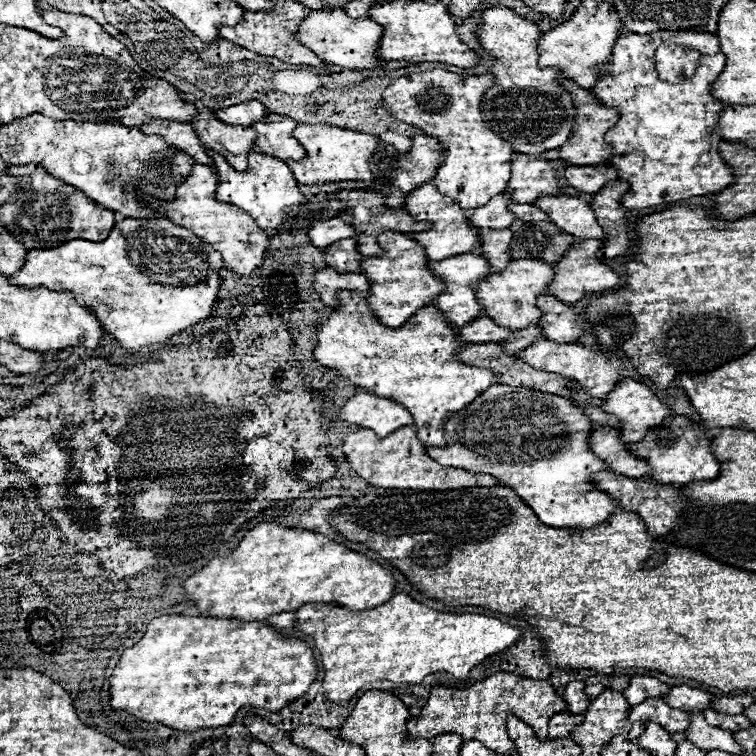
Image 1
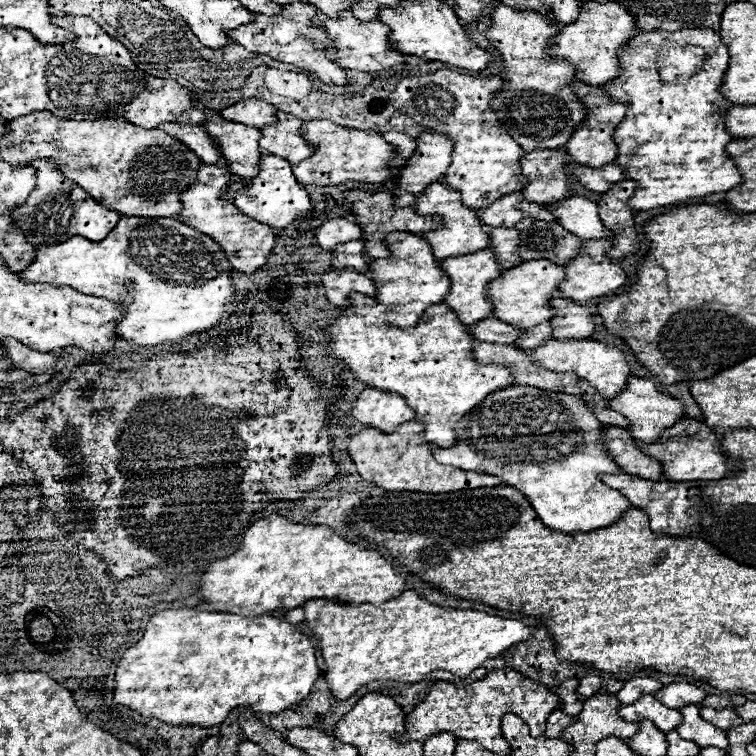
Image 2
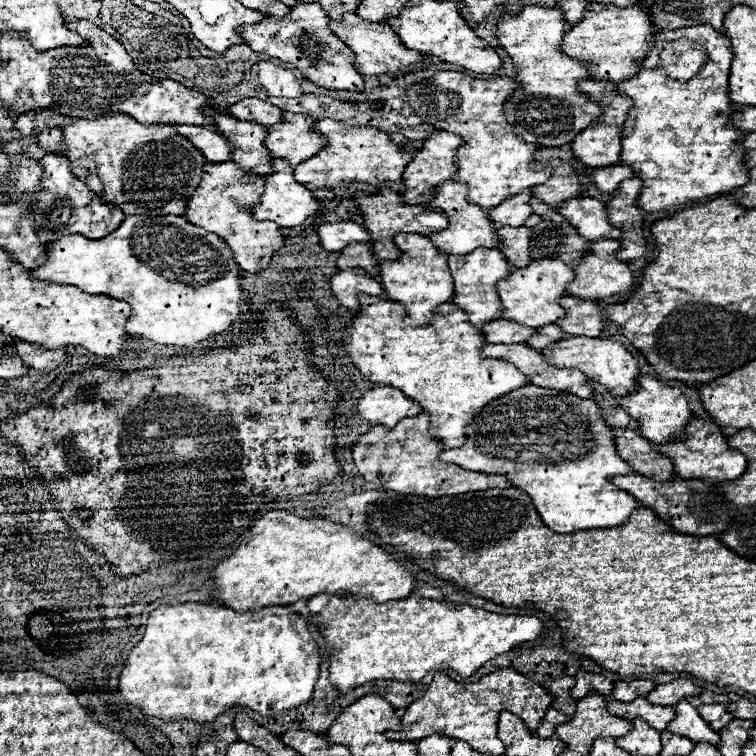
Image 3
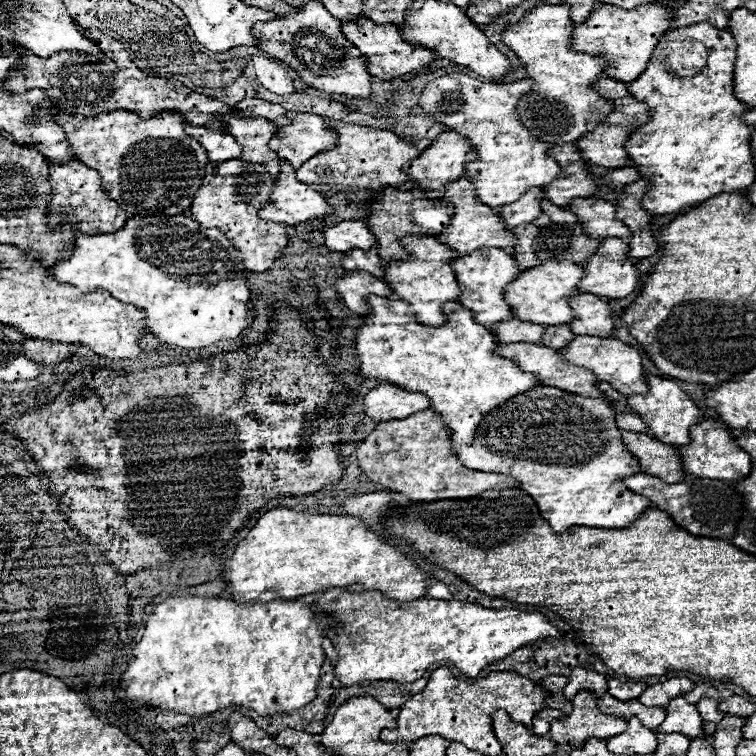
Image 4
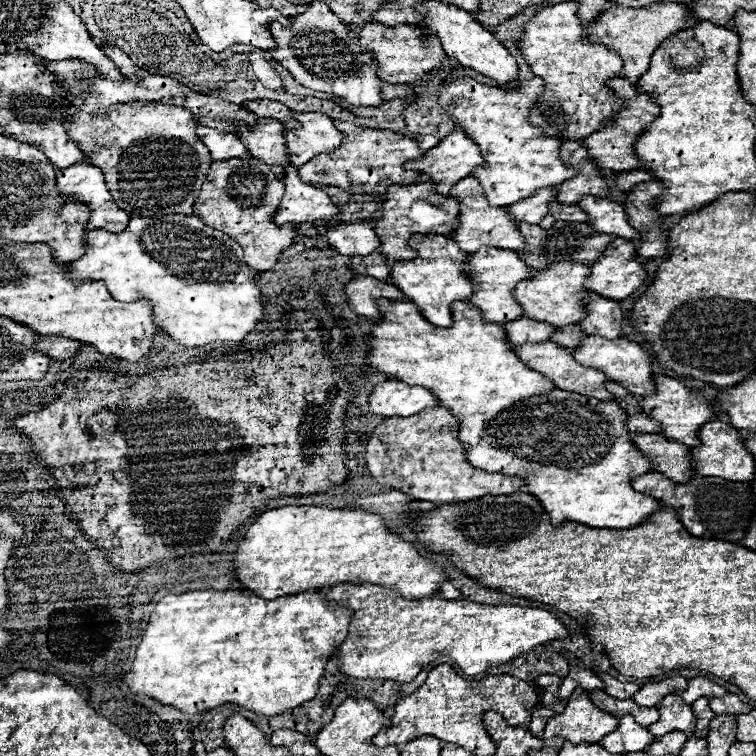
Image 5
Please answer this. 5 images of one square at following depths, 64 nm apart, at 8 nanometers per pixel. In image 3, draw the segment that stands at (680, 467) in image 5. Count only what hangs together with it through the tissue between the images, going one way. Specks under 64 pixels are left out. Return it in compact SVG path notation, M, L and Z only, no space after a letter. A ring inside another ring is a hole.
M614 428L614 440L618 448L618 456L632 464L634 474L642 474L656 482L674 480L672 462L664 454L654 452L654 444L638 436L634 430Z

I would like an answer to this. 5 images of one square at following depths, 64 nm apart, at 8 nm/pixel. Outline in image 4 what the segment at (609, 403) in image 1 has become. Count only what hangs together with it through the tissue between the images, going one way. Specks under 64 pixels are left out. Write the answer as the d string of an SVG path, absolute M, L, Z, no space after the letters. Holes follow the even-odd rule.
M646 374L644 378L648 384L648 392L640 394L640 396L630 396L628 406L648 424L648 436L652 436L664 444L674 444L674 446L688 444L690 442L690 426L694 426L702 420L702 412L694 406L694 402L688 398L688 394L684 394L680 390L680 386L676 382L670 382L660 376L652 376L652 374ZM656 404L664 412L656 412Z

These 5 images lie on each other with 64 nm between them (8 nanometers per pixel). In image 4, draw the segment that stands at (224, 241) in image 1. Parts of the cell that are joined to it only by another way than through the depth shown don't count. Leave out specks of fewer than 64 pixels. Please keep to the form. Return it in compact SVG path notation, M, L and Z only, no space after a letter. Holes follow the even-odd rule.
M242 160L208 162L204 182L198 188L190 210L192 220L196 220L202 228L218 228L224 232L224 236L228 236L228 240L232 240L232 246L240 250L246 270L266 272L272 268L276 252L288 246L288 234L284 224L258 218L258 208L268 202L274 180L268 172L258 174L256 170L264 170L264 166L248 164Z

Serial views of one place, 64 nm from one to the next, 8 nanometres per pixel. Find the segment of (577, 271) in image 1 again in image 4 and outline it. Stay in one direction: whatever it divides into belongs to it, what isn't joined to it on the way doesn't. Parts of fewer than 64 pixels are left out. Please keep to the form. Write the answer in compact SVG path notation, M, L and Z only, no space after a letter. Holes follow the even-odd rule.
M620 238L602 240L596 254L592 254L592 260L588 260L588 264L582 266L584 280L580 280L576 290L580 294L594 294L600 298L624 298L624 296L628 296L638 286L638 272L636 272L636 266L626 258L626 250L628 250L628 244Z

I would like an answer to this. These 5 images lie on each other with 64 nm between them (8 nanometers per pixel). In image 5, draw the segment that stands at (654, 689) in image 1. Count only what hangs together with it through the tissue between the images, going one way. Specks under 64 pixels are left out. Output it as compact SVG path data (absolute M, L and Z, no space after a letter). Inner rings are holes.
M598 674L602 680L604 680L604 684L606 684L606 692L610 694L610 696L616 696L616 698L632 698L636 692L638 692L638 684L632 684L632 682L618 682L616 678L612 678L610 674Z

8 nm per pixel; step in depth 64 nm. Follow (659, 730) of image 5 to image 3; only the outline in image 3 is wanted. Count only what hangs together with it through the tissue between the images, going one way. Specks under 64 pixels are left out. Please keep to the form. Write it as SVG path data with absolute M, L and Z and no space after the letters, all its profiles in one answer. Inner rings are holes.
M682 700L682 702L678 702L674 706L674 710L676 710L676 718L672 720L672 724L668 724L668 732L680 734L680 736L688 736L696 744L700 740L704 740L704 742L708 742L712 746L718 746L720 744L718 732L714 732L710 728L710 724L700 718L696 706L692 706L686 700Z

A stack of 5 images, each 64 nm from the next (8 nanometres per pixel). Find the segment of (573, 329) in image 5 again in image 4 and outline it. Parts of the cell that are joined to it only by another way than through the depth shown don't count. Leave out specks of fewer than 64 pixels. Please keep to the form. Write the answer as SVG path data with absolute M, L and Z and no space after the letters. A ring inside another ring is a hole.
M568 325L548 326L544 332L544 340L540 340L540 344L546 348L558 350L558 348L566 346L572 338L574 338L574 334L568 330Z

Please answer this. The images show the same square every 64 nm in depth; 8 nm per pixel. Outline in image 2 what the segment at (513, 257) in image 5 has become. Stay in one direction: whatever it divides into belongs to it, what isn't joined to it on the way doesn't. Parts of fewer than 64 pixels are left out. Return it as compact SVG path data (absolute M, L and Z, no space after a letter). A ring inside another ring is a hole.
M488 248L478 250L474 254L464 254L464 256L454 256L454 258L442 260L440 268L444 268L444 272L448 272L448 278L452 280L452 292L448 292L448 300L444 300L444 306L448 306L464 326L470 326L478 320L494 316L486 290L488 290L488 282L498 278L502 268L496 264L496 258Z

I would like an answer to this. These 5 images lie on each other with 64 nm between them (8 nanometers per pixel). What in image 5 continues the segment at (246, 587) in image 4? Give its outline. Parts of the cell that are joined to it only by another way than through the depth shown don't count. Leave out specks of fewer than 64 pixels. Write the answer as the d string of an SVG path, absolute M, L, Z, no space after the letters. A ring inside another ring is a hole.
M284 506L266 510L246 532L232 560L236 586L274 600L306 590L332 588L344 582L394 588L404 598L430 598L446 582L444 570L384 526L378 514L318 506Z

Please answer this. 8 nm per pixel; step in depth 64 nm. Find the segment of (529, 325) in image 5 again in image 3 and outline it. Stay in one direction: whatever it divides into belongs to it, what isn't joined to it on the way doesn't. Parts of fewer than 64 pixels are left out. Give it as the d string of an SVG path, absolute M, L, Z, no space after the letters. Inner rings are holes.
M492 320L492 324L484 324L478 330L490 344L522 344L536 332L536 328L524 328L510 320Z

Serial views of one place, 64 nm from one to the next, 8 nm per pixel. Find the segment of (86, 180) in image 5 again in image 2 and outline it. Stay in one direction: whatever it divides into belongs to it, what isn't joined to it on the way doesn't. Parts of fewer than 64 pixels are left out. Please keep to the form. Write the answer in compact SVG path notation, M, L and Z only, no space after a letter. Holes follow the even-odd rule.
M34 160L30 164L36 168L36 188L30 192L24 204L8 210L10 220L14 222L16 228L24 232L30 244L52 246L72 236L82 236L98 242L104 240L106 234L118 224L120 220L118 212L106 210L92 196L88 196L88 192L84 192L72 180L64 178L62 172L56 168L56 164L50 164L48 160Z

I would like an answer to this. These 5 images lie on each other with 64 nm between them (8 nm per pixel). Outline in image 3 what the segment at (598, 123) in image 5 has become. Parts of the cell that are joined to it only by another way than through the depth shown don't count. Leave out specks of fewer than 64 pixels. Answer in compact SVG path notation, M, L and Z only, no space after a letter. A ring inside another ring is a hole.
M524 6L520 14L502 12L496 26L498 44L508 52L518 82L516 92L504 102L504 116L516 128L516 136L540 148L558 148L572 142L582 128L602 114L600 104L590 102L578 90L578 82L588 78L588 66L558 50L568 26L560 14L558 8Z

